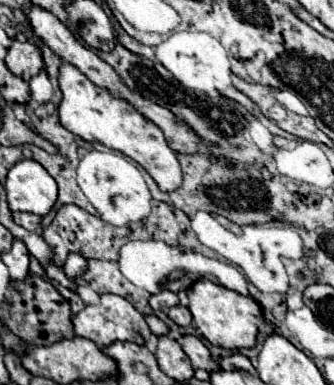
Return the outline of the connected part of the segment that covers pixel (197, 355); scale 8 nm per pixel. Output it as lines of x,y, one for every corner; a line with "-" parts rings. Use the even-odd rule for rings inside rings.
182,335
178,337
178,343
182,345
182,351
190,357
194,369
218,369
216,363
210,361
210,351
204,347
204,343
194,335

